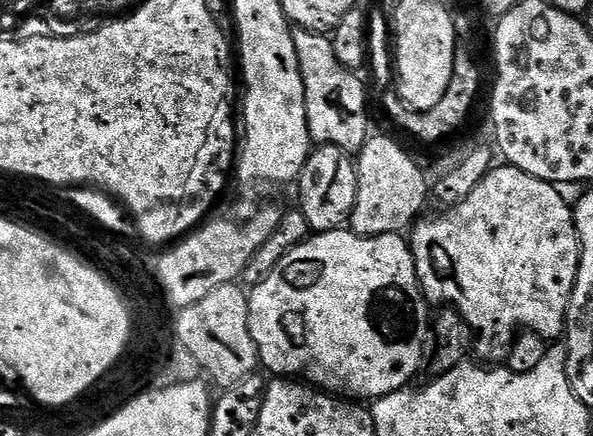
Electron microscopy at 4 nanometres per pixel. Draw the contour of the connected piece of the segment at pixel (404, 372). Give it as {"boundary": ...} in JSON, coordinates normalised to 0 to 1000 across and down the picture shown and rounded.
{"boundary":[[[592,525],[572,530],[543,530],[504,557],[442,644],[435,656],[423,661],[418,681],[422,709],[422,764],[432,784],[438,812],[438,833],[452,839],[465,865],[511,865],[524,874],[538,894],[551,897],[556,906],[585,911],[594,920],[632,920],[648,906],[666,897],[683,894],[688,876],[708,851],[708,839],[717,839],[718,807],[725,796],[725,697],[715,683],[715,665],[708,658],[705,626],[698,608],[698,589],[690,550],[680,537],[666,539],[600,539]]]}

